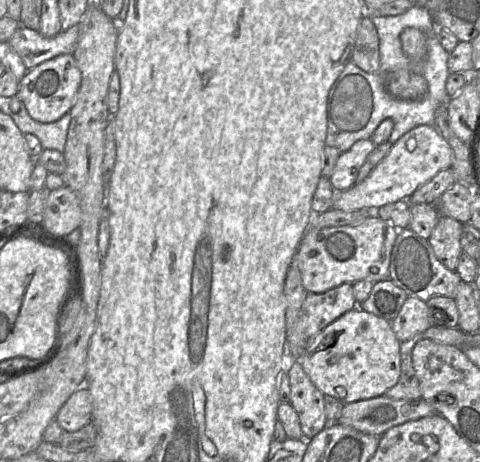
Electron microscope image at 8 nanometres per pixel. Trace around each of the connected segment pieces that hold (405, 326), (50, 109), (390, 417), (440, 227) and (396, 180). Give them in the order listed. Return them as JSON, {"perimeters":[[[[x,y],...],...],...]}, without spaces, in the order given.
{"perimeters":[[[[409,296],[391,325],[400,342],[426,331],[432,326],[427,303],[417,297]]],[[[62,54],[28,70],[19,82],[17,96],[32,119],[41,123],[52,123],[70,111],[80,83],[81,71],[73,54]]],[[[382,395],[344,404],[336,422],[380,437],[392,427],[436,413],[422,398],[396,400]]],[[[439,216],[428,238],[438,260],[451,271],[456,271],[458,259],[462,254],[460,243],[462,230],[463,223],[447,216]]],[[[420,125],[394,143],[384,159],[365,180],[336,195],[333,208],[345,212],[376,211],[378,208],[407,200],[416,189],[442,170],[451,168],[452,149],[433,125]]]]}

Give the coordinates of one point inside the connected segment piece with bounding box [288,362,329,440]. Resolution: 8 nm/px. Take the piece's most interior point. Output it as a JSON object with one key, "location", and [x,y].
{"location":[307,400]}

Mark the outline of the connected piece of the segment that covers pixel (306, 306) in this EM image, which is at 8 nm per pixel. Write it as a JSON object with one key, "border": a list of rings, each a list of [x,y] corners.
{"border":[[[344,283],[324,293],[308,292],[297,322],[297,333],[310,339],[346,312],[359,308],[353,285]]]}

